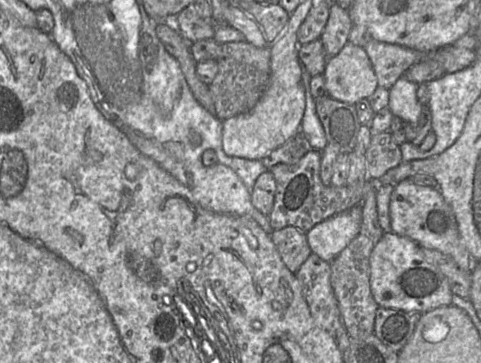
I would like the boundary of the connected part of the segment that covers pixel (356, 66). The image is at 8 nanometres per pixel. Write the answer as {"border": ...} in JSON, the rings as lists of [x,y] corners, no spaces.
{"border":[[[350,42],[337,55],[328,58],[323,76],[326,94],[350,105],[368,99],[378,87],[364,48]]]}

